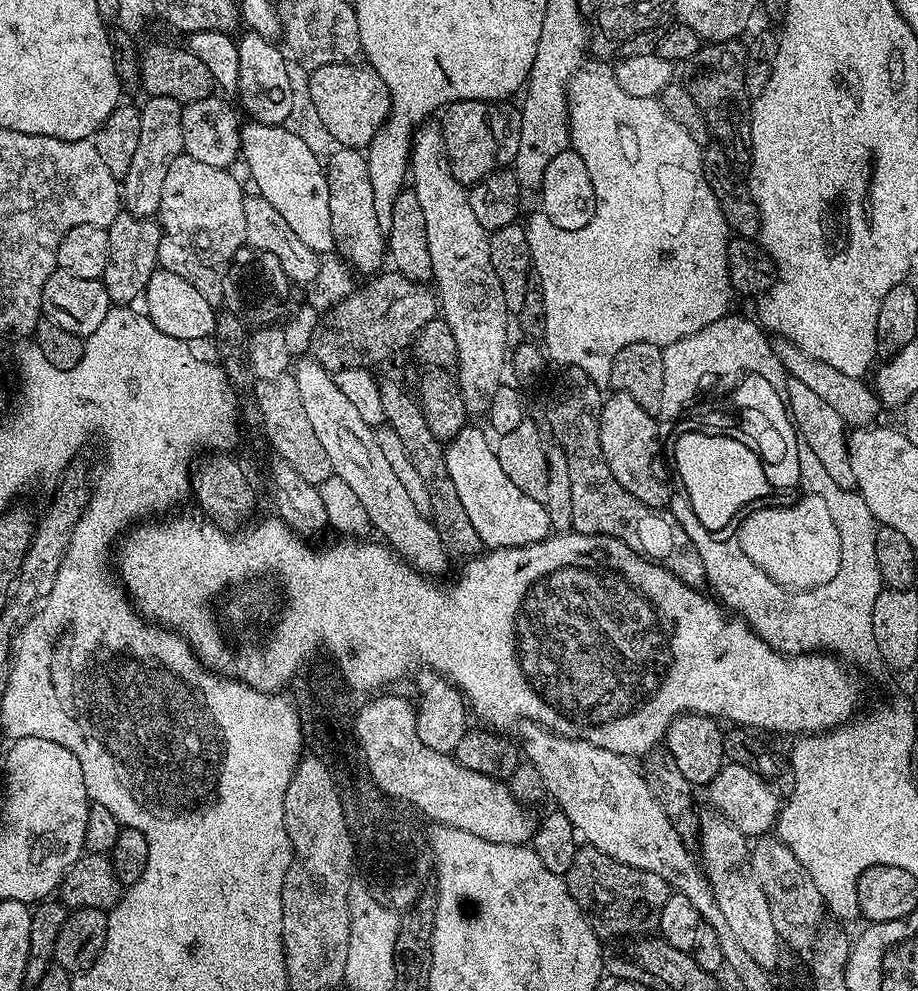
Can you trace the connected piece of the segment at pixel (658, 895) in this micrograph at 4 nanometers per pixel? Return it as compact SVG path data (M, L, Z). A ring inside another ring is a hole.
M580 846L563 878L574 902L588 917L588 923L605 941L619 936L644 938L659 929L662 906L666 906L670 887L658 874L623 864L591 846Z

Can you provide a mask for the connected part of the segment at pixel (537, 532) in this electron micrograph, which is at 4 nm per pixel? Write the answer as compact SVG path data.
M465 426L453 440L447 441L444 457L446 470L450 470L450 482L454 482L454 490L458 490L458 498L474 530L478 530L481 545L492 550L521 548L548 539L550 527L545 505L537 497L518 490L518 486L506 478L493 441L488 441L489 433L483 427L472 427Z

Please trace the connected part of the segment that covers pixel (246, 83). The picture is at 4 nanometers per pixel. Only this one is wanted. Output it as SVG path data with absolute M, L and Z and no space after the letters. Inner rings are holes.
M249 30L244 34L245 36L239 37L238 40L238 99L244 103L245 110L252 115L249 117L255 123L283 125L287 121L284 119L292 112L292 76L288 73L289 61L279 43L260 37Z

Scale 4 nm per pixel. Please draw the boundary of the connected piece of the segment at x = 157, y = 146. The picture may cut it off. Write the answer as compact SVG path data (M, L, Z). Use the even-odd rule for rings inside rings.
M148 96L145 101L145 104L139 105L138 147L134 150L130 170L126 170L122 177L122 208L131 216L152 218L160 210L166 170L170 170L170 162L174 162L174 158L178 158L184 152L182 105L180 101L166 96Z

